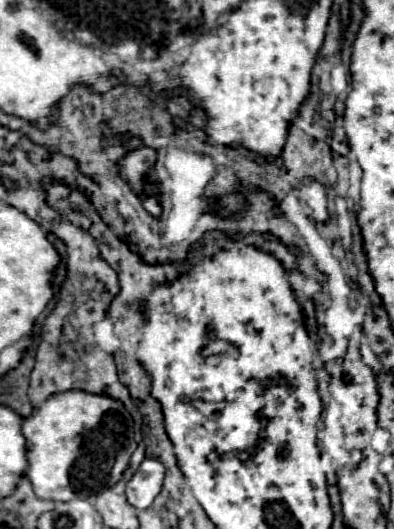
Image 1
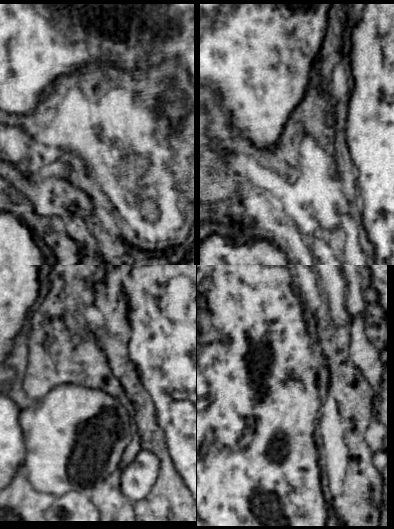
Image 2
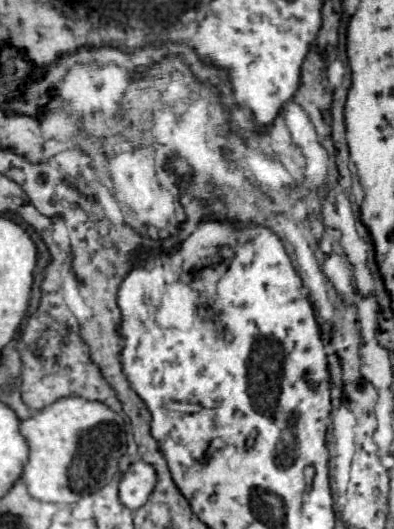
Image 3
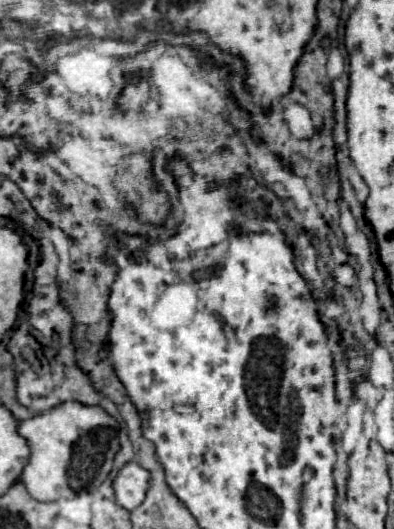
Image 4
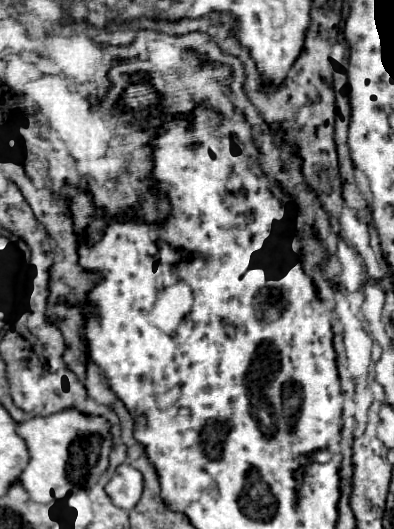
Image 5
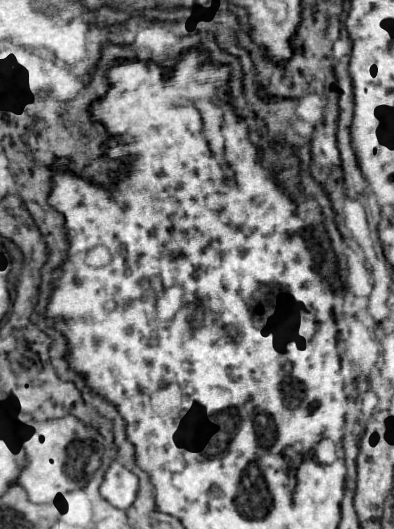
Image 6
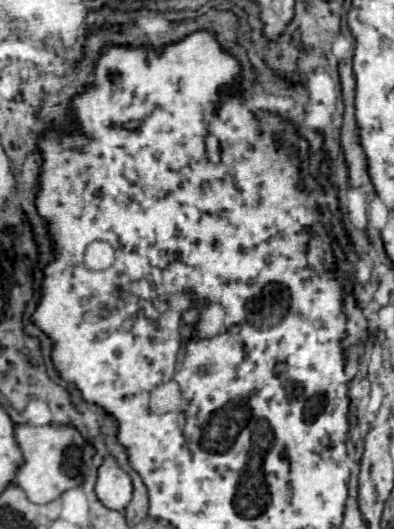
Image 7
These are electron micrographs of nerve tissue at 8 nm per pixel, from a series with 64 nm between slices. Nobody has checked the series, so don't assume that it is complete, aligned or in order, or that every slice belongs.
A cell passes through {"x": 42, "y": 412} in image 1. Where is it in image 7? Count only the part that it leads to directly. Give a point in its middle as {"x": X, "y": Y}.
{"x": 54, "y": 454}

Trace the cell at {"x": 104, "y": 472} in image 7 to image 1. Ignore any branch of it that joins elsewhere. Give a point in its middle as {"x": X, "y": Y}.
{"x": 147, "y": 485}

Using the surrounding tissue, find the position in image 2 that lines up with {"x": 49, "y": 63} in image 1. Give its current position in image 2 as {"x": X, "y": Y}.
{"x": 46, "y": 66}

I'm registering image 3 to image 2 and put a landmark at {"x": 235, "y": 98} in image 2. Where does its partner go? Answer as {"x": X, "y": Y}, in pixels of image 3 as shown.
{"x": 232, "y": 94}

